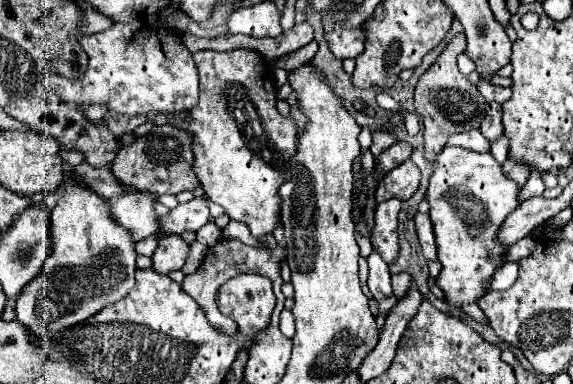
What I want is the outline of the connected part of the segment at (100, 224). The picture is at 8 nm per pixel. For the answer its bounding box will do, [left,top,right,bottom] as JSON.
[16,176,136,340]

